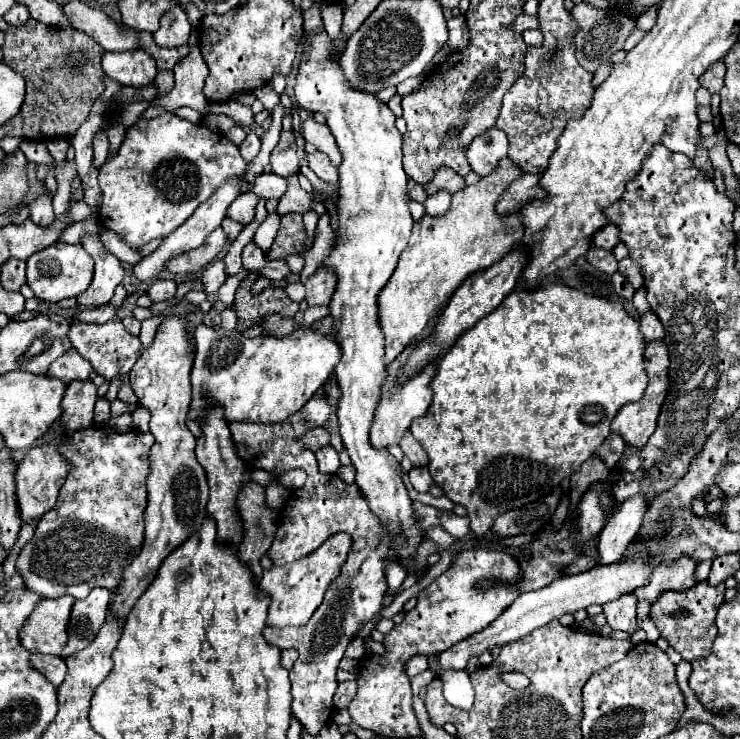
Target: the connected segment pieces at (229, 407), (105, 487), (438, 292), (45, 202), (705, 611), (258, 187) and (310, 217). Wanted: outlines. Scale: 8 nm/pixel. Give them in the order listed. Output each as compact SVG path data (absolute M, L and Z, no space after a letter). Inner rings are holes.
M204 324L196 326L194 332L196 342L196 358L192 366L192 402L188 410L188 420L200 422L208 414L208 408L218 406L224 408L226 422L260 422L260 424L276 424L284 422L288 416L298 412L322 384L330 378L336 364L340 362L340 348L332 336L324 336L312 328L296 328L286 338L272 336L256 336L246 338L238 330L226 328L208 328Z
M90 426L72 432L64 446L72 470L60 490L58 506L40 518L32 542L24 546L16 562L26 588L44 598L68 594L80 600L96 586L114 590L120 584L124 566L136 558L144 544L148 452L152 442L154 436L140 430L118 434L104 426ZM66 498L74 500L72 512L60 510Z
M510 158L500 160L498 168L480 182L466 186L452 196L452 206L444 216L424 216L414 224L410 242L400 254L398 266L380 292L378 320L386 338L386 364L390 364L414 338L422 334L430 318L438 314L454 290L474 272L486 270L506 256L514 242L522 240L518 214L496 214L496 198L520 176L520 168Z
M42 194L36 200L28 202L30 208L30 220L40 224L40 226L48 226L54 222L54 208L52 208L52 196L50 194Z
M698 582L696 586L684 590L684 592L662 592L660 598L656 598L656 604L652 604L650 620L656 624L660 636L682 654L684 660L692 662L696 658L708 656L712 642L718 634L714 618L724 602L724 582L718 586L710 586L708 582Z
M260 174L256 178L256 184L252 188L252 192L264 200L274 200L274 198L282 198L284 192L288 188L288 180L276 174Z
M312 211L303 214L304 227L306 231L306 245L310 249L314 241L314 233L318 223L319 216Z

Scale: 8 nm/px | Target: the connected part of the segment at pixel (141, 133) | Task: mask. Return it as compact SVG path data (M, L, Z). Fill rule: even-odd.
M166 112L152 120L140 118L134 126L128 128L118 154L104 162L98 172L98 184L102 190L102 226L122 236L130 248L140 248L154 238L164 238L174 232L194 214L202 202L206 202L216 192L220 184L242 176L244 168L246 162L242 160L238 146L232 144L224 134L216 134L202 124L180 120L174 112Z

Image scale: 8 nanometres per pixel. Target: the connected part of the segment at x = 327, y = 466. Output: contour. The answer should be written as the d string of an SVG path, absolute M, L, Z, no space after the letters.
M324 446L316 452L316 460L318 460L318 468L324 474L336 474L336 470L340 468L340 460L338 460L338 452L332 446Z

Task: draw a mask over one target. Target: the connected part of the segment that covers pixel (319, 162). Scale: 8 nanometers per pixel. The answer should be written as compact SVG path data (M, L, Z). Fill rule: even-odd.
M316 152L308 156L308 164L310 168L316 172L316 176L328 184L336 184L338 182L338 168L332 166L330 158L324 152Z

